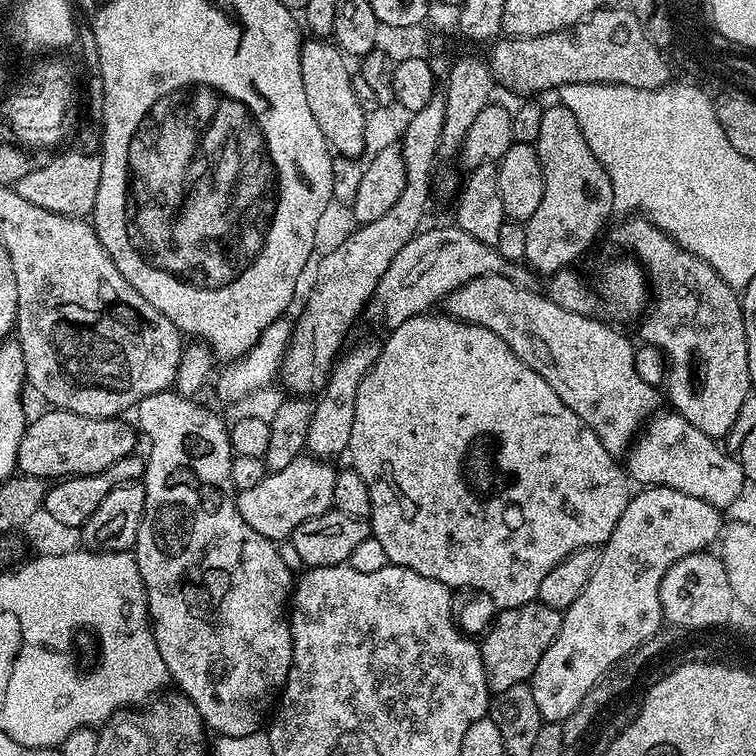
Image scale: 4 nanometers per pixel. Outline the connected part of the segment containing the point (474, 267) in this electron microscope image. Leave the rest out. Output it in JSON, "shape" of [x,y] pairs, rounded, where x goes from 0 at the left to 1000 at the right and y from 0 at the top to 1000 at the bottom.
{"shape":[[[602,299],[565,302],[552,307],[542,320],[537,320],[537,325],[532,325],[532,331],[526,331],[521,347],[516,347],[516,357],[511,357],[500,373],[495,407],[497,402],[497,413],[509,429],[509,435],[525,434],[542,421],[562,417],[575,409],[571,407],[575,402],[578,406],[597,386],[616,378],[627,368],[672,365],[683,376],[700,374],[701,360],[697,353],[667,344],[652,324],[632,320],[632,315],[616,310],[616,304]]]}

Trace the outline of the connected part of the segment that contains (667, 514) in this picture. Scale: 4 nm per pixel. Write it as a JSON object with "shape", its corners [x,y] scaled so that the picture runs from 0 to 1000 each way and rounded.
{"shape":[[[852,643],[845,649],[843,656],[840,652],[832,660],[828,675],[823,675],[823,685],[817,685],[817,696],[812,696],[812,706],[807,706],[807,712],[794,725],[794,742],[791,743],[791,754],[786,754],[786,765],[780,765],[775,780],[770,780],[770,786],[765,786],[759,802],[754,802],[743,812],[743,828],[738,833],[738,844],[733,844],[733,849],[728,849],[722,865],[717,865],[717,872],[712,876],[712,886],[706,886],[701,903],[706,913],[706,929],[712,933],[716,954],[726,958],[741,958],[749,950],[754,950],[754,944],[759,944],[759,939],[765,939],[765,929],[770,929],[770,923],[775,923],[775,918],[780,918],[780,907],[791,903],[794,896],[802,893],[813,878],[819,877],[823,869],[832,868],[845,852],[852,852],[865,837],[873,835],[878,820],[878,808],[873,795],[873,776],[881,754],[886,754],[886,749],[892,749],[892,743],[897,743],[919,730],[930,730],[938,722],[946,721],[955,708],[954,673],[939,669],[939,664],[929,664],[929,659],[913,659],[913,653],[902,653],[890,646]]]}

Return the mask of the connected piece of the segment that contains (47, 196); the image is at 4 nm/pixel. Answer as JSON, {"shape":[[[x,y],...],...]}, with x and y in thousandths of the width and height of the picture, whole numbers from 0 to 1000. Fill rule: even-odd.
{"shape":[[[97,198],[61,213],[54,222],[53,218],[44,220],[40,230],[34,230],[34,235],[24,239],[19,247],[25,259],[34,262],[34,267],[45,267],[45,272],[56,272],[56,278],[83,286],[116,288],[127,271],[130,241],[134,235],[135,214],[131,205]]]}

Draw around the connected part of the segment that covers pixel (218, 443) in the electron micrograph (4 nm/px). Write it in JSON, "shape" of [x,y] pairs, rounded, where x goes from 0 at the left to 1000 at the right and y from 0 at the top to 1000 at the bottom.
{"shape":[[[224,516],[198,521],[177,541],[181,556],[179,560],[189,575],[190,571],[196,575],[197,582],[188,631],[193,669],[188,680],[188,696],[183,696],[177,734],[183,743],[183,759],[188,759],[188,770],[193,780],[196,817],[201,821],[201,837],[209,849],[209,865],[214,865],[214,876],[220,876],[226,903],[247,921],[251,929],[257,929],[262,944],[282,970],[294,974],[324,974],[332,968],[345,967],[347,959],[356,951],[366,930],[368,917],[374,911],[384,892],[386,840],[378,806],[382,803],[384,790],[389,782],[389,757],[378,749],[378,743],[373,743],[369,724],[361,716],[347,712],[347,706],[341,706],[341,701],[336,701],[336,696],[331,696],[325,685],[315,680],[313,649],[304,632],[304,611],[310,599],[302,578],[303,562],[299,556],[296,561],[295,553],[288,546],[279,545],[278,541],[258,534],[259,532],[258,528],[238,524],[231,516]]]}

